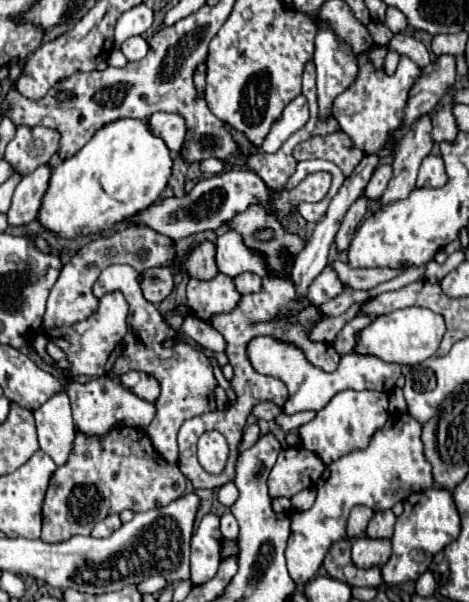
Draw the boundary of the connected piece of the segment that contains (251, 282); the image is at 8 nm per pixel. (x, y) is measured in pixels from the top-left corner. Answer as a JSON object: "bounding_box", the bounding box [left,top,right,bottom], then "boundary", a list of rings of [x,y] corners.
{"bounding_box":[234,275,262,295],"boundary":[[[238,275],[238,277],[234,279],[234,283],[236,283],[236,289],[238,289],[242,295],[246,295],[246,293],[256,293],[256,291],[260,291],[260,287],[262,287],[262,277],[258,277],[258,275]]]}

